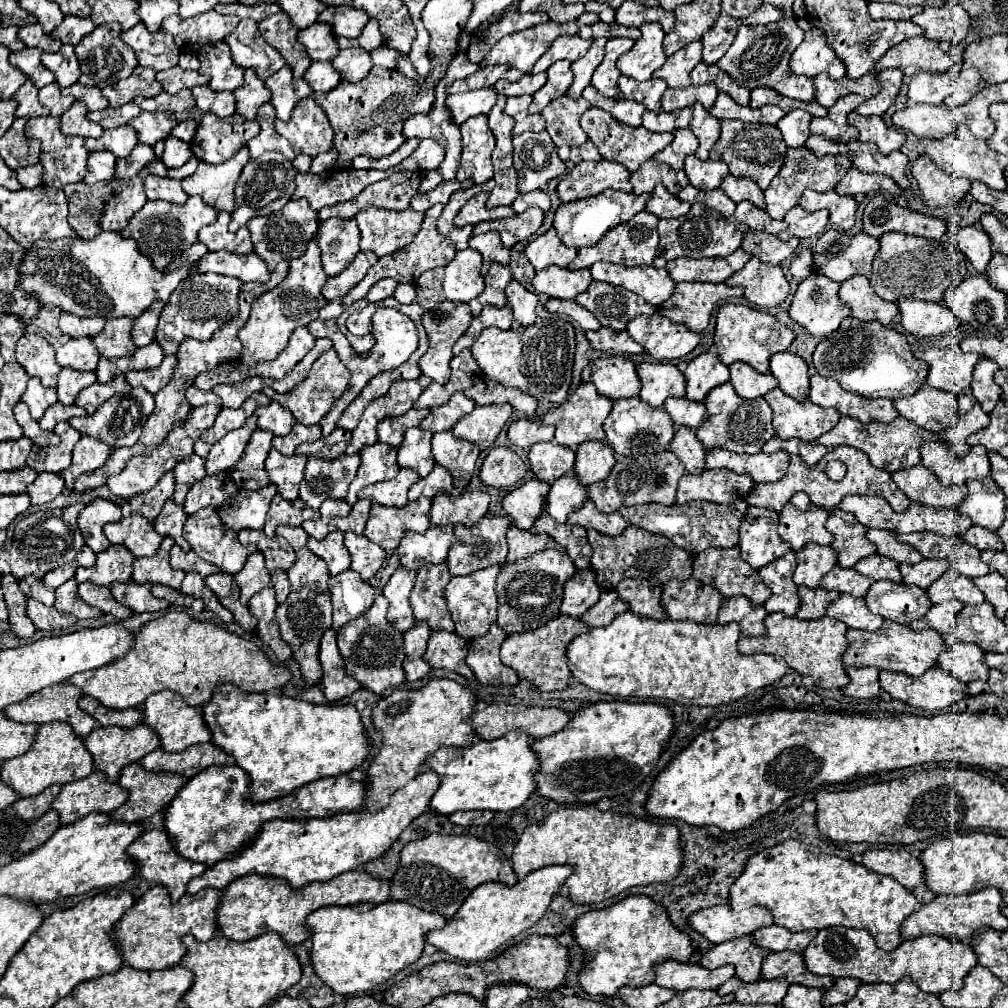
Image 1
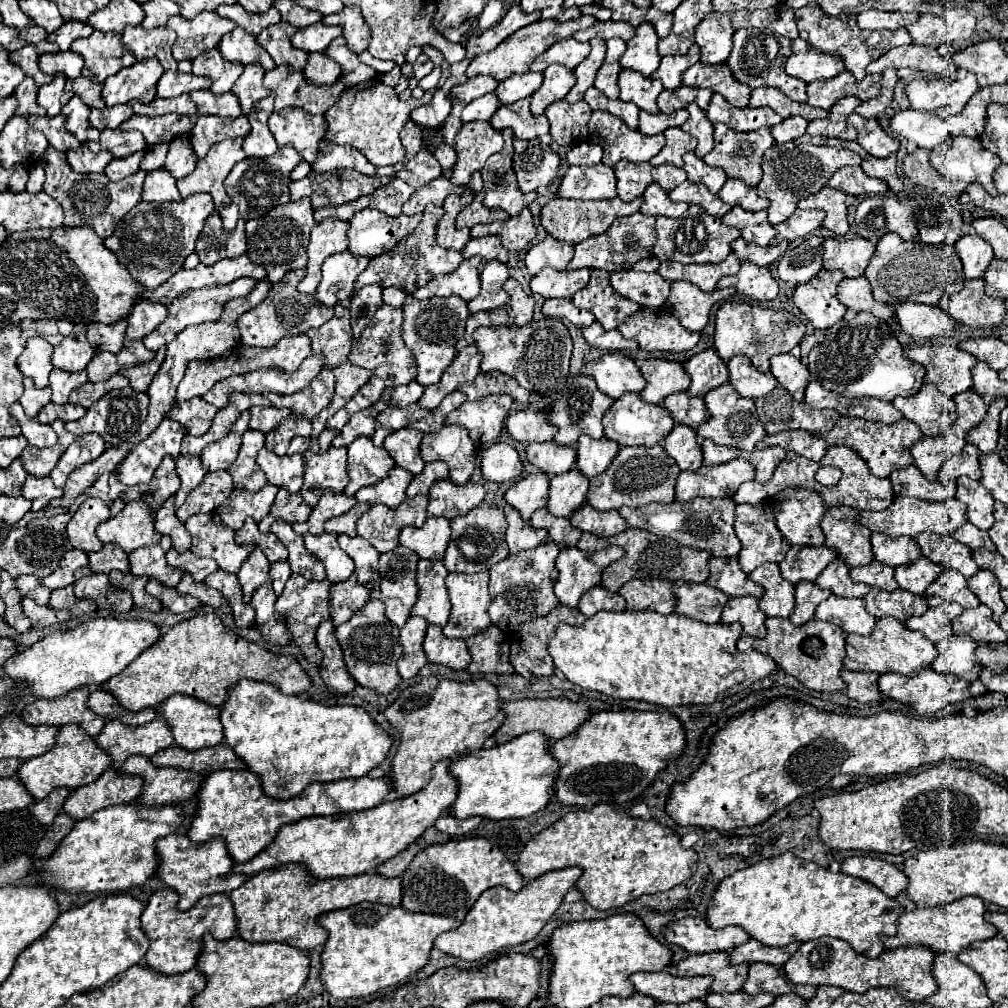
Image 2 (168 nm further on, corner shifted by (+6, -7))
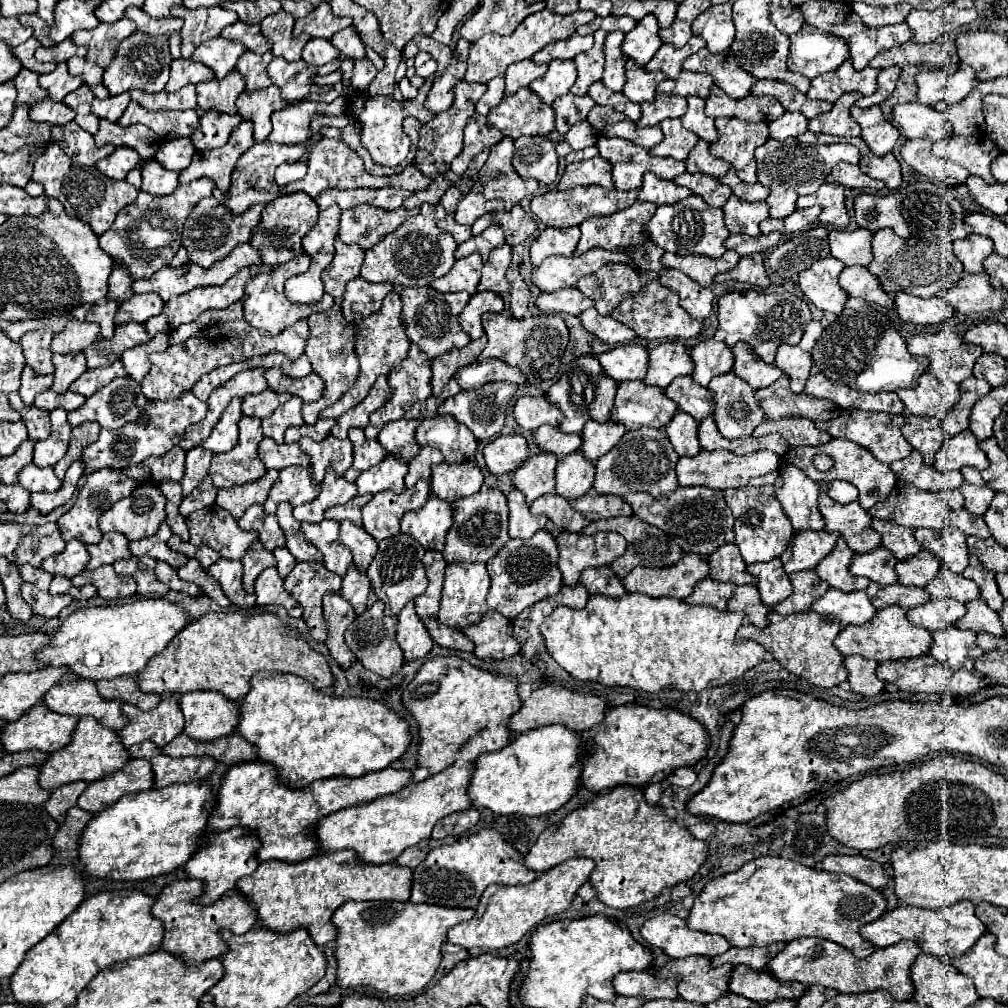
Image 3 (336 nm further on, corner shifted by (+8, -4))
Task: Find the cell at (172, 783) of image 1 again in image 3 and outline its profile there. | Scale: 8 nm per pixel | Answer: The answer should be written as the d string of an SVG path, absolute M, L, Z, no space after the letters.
M142 741L128 749L130 757L144 757L152 763L156 785L154 787L168 787L174 783L188 783L192 779L206 779L214 767L214 757L180 757L172 759L162 753L158 745L152 741Z

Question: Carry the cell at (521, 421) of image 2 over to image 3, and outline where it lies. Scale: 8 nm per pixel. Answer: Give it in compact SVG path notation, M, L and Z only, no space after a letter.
M542 395L540 397L520 397L514 407L514 417L522 429L536 431L540 425L556 427L560 423L560 409L554 403L548 403Z

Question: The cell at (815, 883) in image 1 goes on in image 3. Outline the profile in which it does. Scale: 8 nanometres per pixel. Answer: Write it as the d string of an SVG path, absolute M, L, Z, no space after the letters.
M760 857L746 863L736 873L728 873L716 879L710 879L702 893L694 899L690 915L686 919L686 927L692 931L722 935L734 947L764 947L770 943L790 943L800 937L820 937L834 941L848 949L854 957L864 959L872 955L874 945L866 943L860 937L860 927L872 923L886 911L886 899L878 889L872 889L848 875L816 871L812 867L804 867L790 859L780 857Z

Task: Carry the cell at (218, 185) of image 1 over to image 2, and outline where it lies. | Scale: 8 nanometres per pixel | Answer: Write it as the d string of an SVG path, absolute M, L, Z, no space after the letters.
M242 138L224 140L222 144L216 144L214 148L210 148L206 158L196 162L196 170L188 174L186 178L178 180L178 190L182 198L198 194L198 192L206 192L212 196L216 210L230 206L230 198L222 182L230 174L234 164L246 158L240 144L242 144Z

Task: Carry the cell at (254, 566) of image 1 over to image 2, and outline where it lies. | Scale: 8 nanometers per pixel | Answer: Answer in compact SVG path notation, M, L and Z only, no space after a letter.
M256 546L256 548L252 550L252 554L246 558L246 562L242 564L240 572L236 574L238 580L240 580L240 586L242 586L244 602L246 602L246 604L250 602L254 588L258 588L258 586L262 586L262 584L270 584L268 570L270 570L268 558L266 558L264 552Z

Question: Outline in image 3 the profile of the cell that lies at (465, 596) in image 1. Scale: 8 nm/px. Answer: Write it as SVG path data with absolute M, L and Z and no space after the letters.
M450 563L448 573L444 579L444 591L442 591L442 601L440 601L440 613L438 619L452 627L452 629L464 629L468 625L474 625L480 621L486 613L486 595L490 589L490 575L486 571L486 563Z

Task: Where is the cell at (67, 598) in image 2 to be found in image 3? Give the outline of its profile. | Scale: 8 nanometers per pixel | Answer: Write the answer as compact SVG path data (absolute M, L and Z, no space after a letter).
M56 575L56 577L52 579L48 591L50 591L52 595L60 595L60 593L70 593L70 589L72 589L70 579L68 579L68 577L62 577L62 575Z

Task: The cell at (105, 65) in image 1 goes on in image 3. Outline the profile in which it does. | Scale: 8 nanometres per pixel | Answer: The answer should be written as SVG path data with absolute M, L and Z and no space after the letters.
M122 17L116 23L100 23L96 29L80 29L72 35L72 41L76 45L86 45L86 57L90 61L96 61L100 67L106 67L108 61L112 61L120 41L134 29L136 25L128 17Z

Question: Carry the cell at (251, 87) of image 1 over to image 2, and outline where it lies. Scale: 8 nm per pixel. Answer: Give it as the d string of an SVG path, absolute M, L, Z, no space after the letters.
M248 64L244 68L244 74L236 80L236 84L232 88L232 92L240 100L244 116L250 114L254 102L258 102L258 100L262 100L262 98L266 98L270 94L270 90L266 90L264 84L262 84L262 76L264 76L262 68L258 68L256 64Z

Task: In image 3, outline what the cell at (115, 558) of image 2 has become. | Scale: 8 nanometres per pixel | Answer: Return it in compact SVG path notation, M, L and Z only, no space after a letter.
M112 531L112 533L104 533L102 541L96 545L88 545L88 553L90 553L90 561L86 565L88 571L100 567L100 565L108 565L114 563L118 559L128 559L132 557L130 549L128 549L128 539L124 533Z

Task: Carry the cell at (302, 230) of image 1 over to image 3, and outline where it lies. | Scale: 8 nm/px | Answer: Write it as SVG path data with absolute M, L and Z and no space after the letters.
M302 191L282 195L276 201L266 205L262 213L262 221L256 227L256 233L252 235L250 245L260 251L262 261L266 265L272 265L272 267L282 265L284 261L290 261L290 257L298 257L302 253L302 237L312 229L312 225L316 223L316 217L318 217L318 205L310 195Z

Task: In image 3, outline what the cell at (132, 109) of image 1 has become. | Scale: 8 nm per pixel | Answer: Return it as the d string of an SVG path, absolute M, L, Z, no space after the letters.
M120 93L120 95L108 97L108 99L94 99L92 113L98 115L100 119L108 119L108 121L116 123L122 117L128 103L130 103L130 93Z

